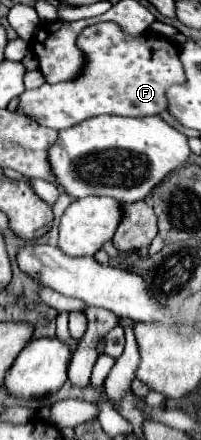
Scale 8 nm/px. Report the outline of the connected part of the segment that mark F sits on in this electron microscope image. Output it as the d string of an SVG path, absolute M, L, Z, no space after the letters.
M105 21L89 25L77 37L83 53L79 77L63 83L43 83L19 97L19 109L51 129L69 129L97 115L159 115L167 109L167 89L185 83L179 47L155 33L129 35L117 23Z

